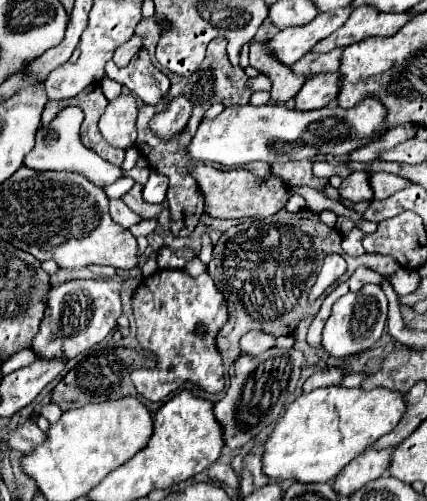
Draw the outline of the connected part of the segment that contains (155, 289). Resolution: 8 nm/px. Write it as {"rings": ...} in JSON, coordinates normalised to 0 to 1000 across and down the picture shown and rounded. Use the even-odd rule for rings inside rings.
{"rings":[[[365,541],[337,553],[309,585],[309,621],[323,653],[323,685],[370,713],[365,737],[337,741],[328,760],[314,756],[323,788],[365,804],[440,760],[487,784],[515,784],[525,776],[520,717],[501,681],[506,665],[534,641],[534,617],[487,545],[440,553],[431,541]]]}

